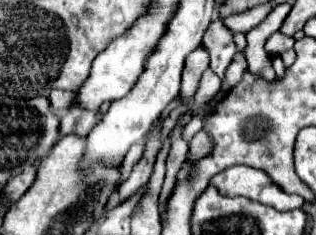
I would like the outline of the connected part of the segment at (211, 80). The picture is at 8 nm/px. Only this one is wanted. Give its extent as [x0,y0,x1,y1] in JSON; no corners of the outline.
[191,68,221,108]

